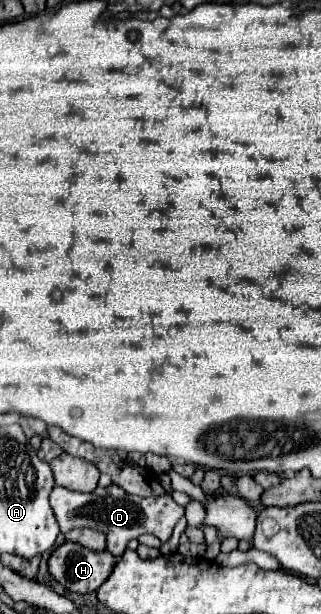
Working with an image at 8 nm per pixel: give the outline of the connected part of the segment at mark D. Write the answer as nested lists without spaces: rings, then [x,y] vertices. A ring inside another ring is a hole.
[[[111,484],[109,488],[97,488],[95,492],[89,494],[55,486],[51,492],[51,508],[55,512],[55,518],[63,534],[73,528],[99,530],[107,536],[107,548],[117,558],[125,552],[127,542],[141,534],[153,534],[165,544],[171,538],[177,520],[185,514],[185,508],[175,504],[175,500],[169,494],[141,498],[141,496],[127,494],[123,488],[115,484]]]

